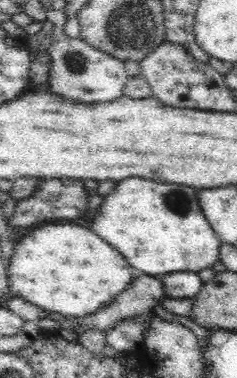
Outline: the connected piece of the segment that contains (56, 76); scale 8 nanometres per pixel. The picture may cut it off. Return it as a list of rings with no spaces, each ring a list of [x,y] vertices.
[[[60,26],[60,32],[56,28],[56,32],[52,34],[52,40],[47,48],[47,53],[50,55],[50,70],[48,72],[48,82],[50,93],[60,94],[64,98],[70,98],[70,100],[78,100],[78,102],[112,102],[112,100],[119,100],[120,96],[124,96],[124,88],[126,82],[129,80],[124,63],[121,60],[114,58],[112,55],[95,49],[93,46],[86,44],[79,36],[69,37],[62,32],[62,26]]]

